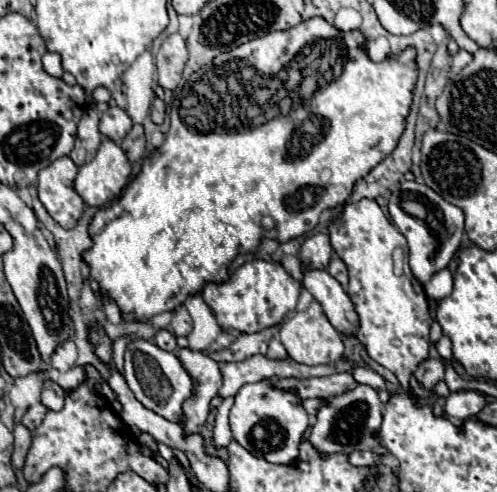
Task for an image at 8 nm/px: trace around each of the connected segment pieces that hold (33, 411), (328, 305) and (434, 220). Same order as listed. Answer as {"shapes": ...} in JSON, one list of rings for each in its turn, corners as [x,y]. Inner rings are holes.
{"shapes":[[[[38,402],[36,406],[32,406],[26,414],[24,414],[24,418],[22,418],[22,424],[24,426],[28,426],[30,430],[34,430],[42,420],[44,420],[44,414],[48,412],[48,408],[42,404],[42,402]]],[[[304,268],[304,288],[322,304],[328,320],[342,334],[354,334],[358,328],[358,316],[352,300],[326,270]]],[[[400,182],[400,190],[392,192],[388,202],[388,212],[392,222],[398,226],[398,230],[408,240],[408,256],[410,256],[410,268],[420,284],[426,284],[436,272],[448,268],[450,260],[460,248],[460,240],[464,234],[464,212],[458,206],[452,206],[446,202],[440,194],[436,194],[426,184],[418,182]],[[454,224],[456,230],[448,238],[448,226]]]]}

